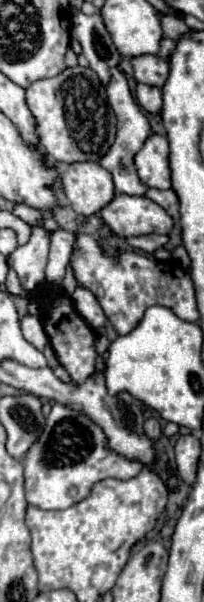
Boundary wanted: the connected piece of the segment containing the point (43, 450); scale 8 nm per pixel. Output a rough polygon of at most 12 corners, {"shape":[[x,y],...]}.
{"shape":[[54,404],[24,458],[26,500],[82,502],[144,468],[84,412]]}

